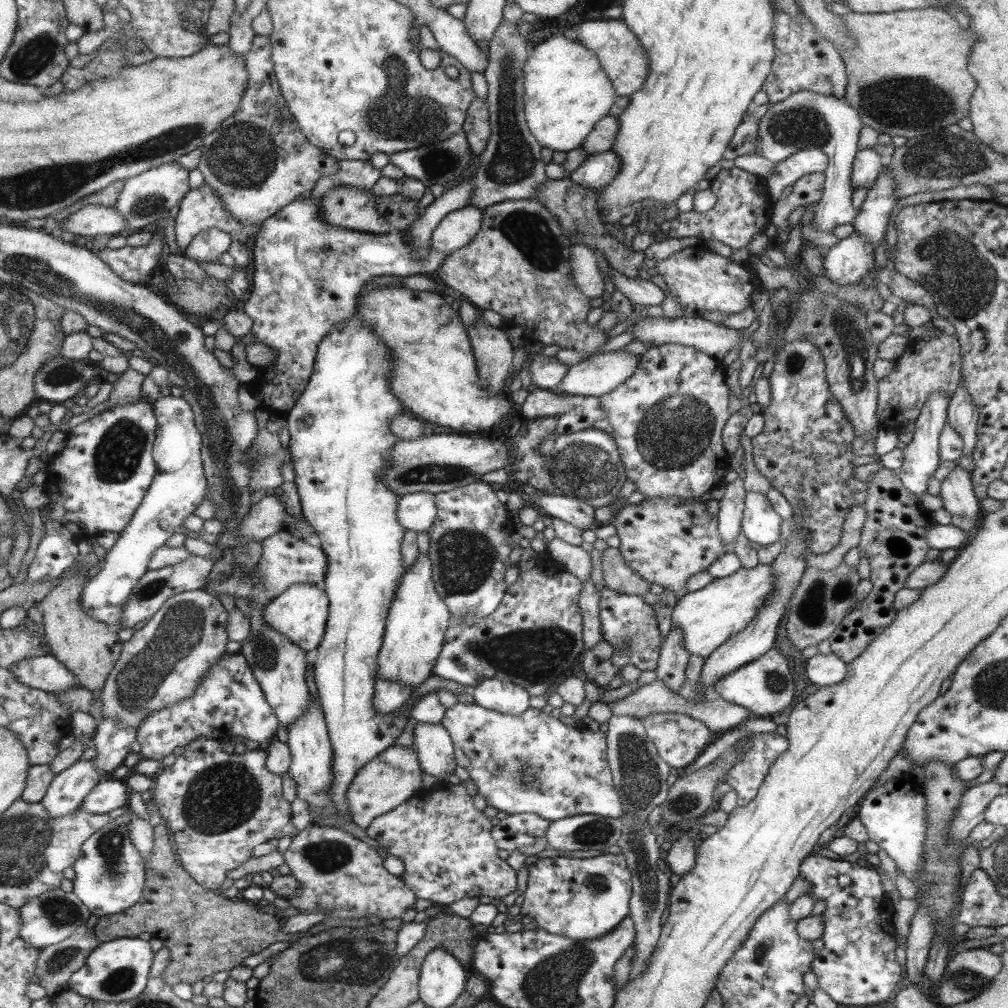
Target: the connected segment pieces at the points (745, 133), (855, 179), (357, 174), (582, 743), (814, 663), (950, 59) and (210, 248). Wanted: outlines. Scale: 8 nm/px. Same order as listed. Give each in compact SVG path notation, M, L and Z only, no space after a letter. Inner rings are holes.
M749 104L747 108L747 114L749 118L745 118L745 122L737 125L733 133L733 146L729 146L729 150L723 152L723 158L725 160L733 160L738 156L754 152L753 150L757 146L756 128L758 126L758 120L760 116L765 114L767 110L767 104L755 105Z
M873 148L858 150L851 169L852 190L868 189L877 180L884 165L884 160Z
M342 160L337 161L337 174L331 179L341 186L370 190L380 175L380 170L375 169L369 160Z
M455 703L441 719L456 750L457 766L465 769L487 805L507 815L532 813L545 821L561 820L579 814L620 819L622 807L619 792L613 790L608 758L605 755L605 733L581 732L561 724L557 718L529 707L519 714L501 714L473 703Z
M817 653L806 659L805 674L811 684L817 684L820 687L840 683L847 672L846 663L833 653Z
M925 7L919 10L897 10L879 14L861 14L850 11L840 16L847 30L855 36L855 46L841 49L838 55L844 64L847 86L844 98L857 110L863 129L892 136L915 138L930 131L956 125L969 114L969 101L976 90L975 80L965 70L969 53L977 34L961 30L952 15L940 8ZM893 130L919 130L920 134L899 134Z
M217 228L199 231L185 247L184 255L191 260L201 262L217 262L218 257L227 252L231 237Z

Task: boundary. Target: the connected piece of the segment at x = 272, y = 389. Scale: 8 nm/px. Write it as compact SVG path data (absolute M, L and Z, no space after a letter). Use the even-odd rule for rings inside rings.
M304 195L295 197L280 212L265 219L259 225L253 242L253 278L251 294L243 306L243 312L251 320L248 333L256 344L267 346L276 353L271 365L255 368L256 377L246 383L248 392L258 403L258 407L270 415L287 416L304 392L309 377L312 376L316 350L322 339L335 329L337 324L345 324L356 312L356 299L365 284L374 277L409 277L413 275L435 276L441 263L449 254L435 252L429 246L429 254L423 260L415 260L413 252L405 242L405 232L394 230L383 234L366 233L329 225L321 221L317 199L305 199ZM264 370L273 370L273 378L266 380Z

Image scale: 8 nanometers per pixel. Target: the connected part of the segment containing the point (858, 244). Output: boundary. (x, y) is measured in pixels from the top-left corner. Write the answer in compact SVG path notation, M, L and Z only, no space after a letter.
M853 231L824 252L822 274L839 286L857 285L874 269L874 251L865 236Z

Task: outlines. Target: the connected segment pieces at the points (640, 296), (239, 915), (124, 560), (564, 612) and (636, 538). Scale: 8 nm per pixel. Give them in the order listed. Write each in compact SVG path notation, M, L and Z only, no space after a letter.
M609 268L611 284L632 304L643 306L660 306L667 292L662 292L655 284L641 278L625 278L623 274Z
M163 824L152 828L153 851L145 860L145 887L143 896L136 904L125 908L118 917L101 916L94 926L94 933L101 943L111 942L117 938L135 938L140 932L147 932L151 937L159 938L169 948L169 964L161 977L170 987L179 982L190 986L193 982L211 976L221 970L231 970L234 966L251 954L257 954L273 942L283 940L281 930L282 921L275 920L271 914L263 914L247 904L237 903L221 896L215 896L211 890L207 892L204 887L197 884L193 878L187 876L188 871L181 868L171 854L169 832Z
M159 396L154 402L157 430L153 443L153 458L156 461L156 476L149 494L145 494L132 520L119 533L118 540L108 550L104 564L85 585L81 602L89 616L108 624L114 630L121 628L121 611L128 602L129 593L148 570L149 559L165 541L177 532L189 514L196 512L197 505L207 494L207 479L204 477L200 458L201 433L197 431L192 410L181 397Z
M547 556L536 560L531 569L520 572L515 582L509 585L505 598L496 606L493 613L479 618L476 623L469 620L448 621L444 633L444 646L433 664L432 674L453 680L464 687L474 687L487 678L509 681L528 691L530 696L541 696L551 684L561 683L563 672L581 654L581 581L576 575L569 574L563 565Z
M647 498L637 504L619 508L607 524L615 527L620 540L618 550L629 567L647 582L671 589L675 599L688 591L685 581L695 573L706 571L717 558L722 557L724 543L717 530L717 516L706 511L699 498Z

